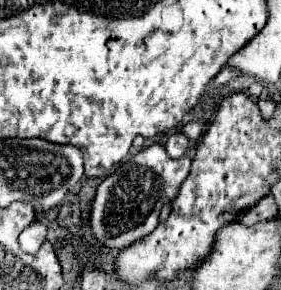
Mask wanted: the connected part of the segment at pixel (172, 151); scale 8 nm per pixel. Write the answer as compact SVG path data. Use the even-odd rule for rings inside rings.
M175 132L175 134L169 136L165 148L167 148L167 154L171 158L181 158L189 148L189 138L183 132Z

